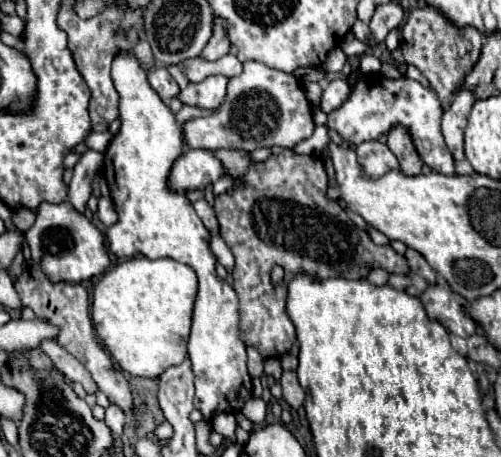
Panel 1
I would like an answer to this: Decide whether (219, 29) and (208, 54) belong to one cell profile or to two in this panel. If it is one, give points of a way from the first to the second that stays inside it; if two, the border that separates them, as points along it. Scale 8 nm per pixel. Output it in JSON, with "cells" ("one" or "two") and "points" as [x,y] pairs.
{"cells":"one","points":[[214,42]]}

